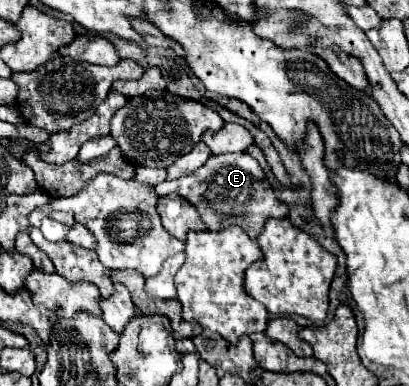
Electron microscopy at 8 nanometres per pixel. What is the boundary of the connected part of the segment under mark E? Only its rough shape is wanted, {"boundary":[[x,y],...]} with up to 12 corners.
{"boundary":[[247,152],[211,156],[157,184],[199,210],[209,230],[257,238],[287,216]]}

